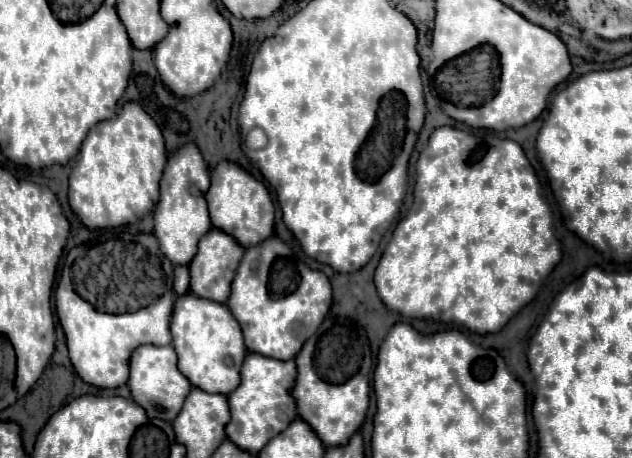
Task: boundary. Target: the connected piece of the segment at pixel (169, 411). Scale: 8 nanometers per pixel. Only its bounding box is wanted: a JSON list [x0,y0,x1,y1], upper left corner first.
[127,346,191,422]

